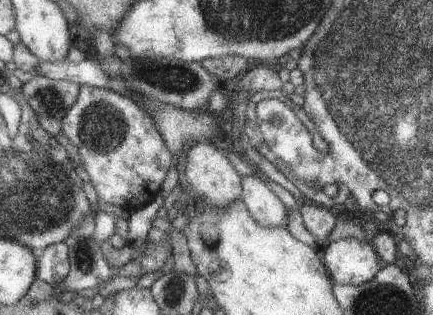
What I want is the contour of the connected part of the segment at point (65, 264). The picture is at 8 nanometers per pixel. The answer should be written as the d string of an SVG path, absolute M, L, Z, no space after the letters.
M62 241L35 252L38 262L37 278L50 286L58 286L70 274L69 248Z

